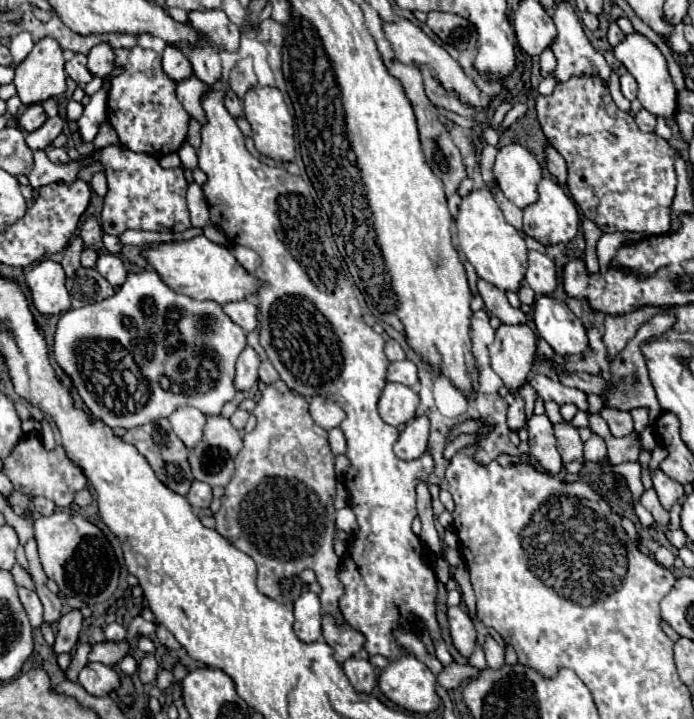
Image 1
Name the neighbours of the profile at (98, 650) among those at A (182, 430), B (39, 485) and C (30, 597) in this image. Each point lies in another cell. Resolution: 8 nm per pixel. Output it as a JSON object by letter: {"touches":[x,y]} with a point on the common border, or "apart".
{"A":"apart","B":"apart","C":"apart"}

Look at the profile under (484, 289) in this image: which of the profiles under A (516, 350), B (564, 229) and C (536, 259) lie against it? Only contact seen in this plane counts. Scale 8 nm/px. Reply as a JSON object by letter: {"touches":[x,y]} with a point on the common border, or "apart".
{"A":{"touches":[515,324]},"B":"apart","C":"apart"}

